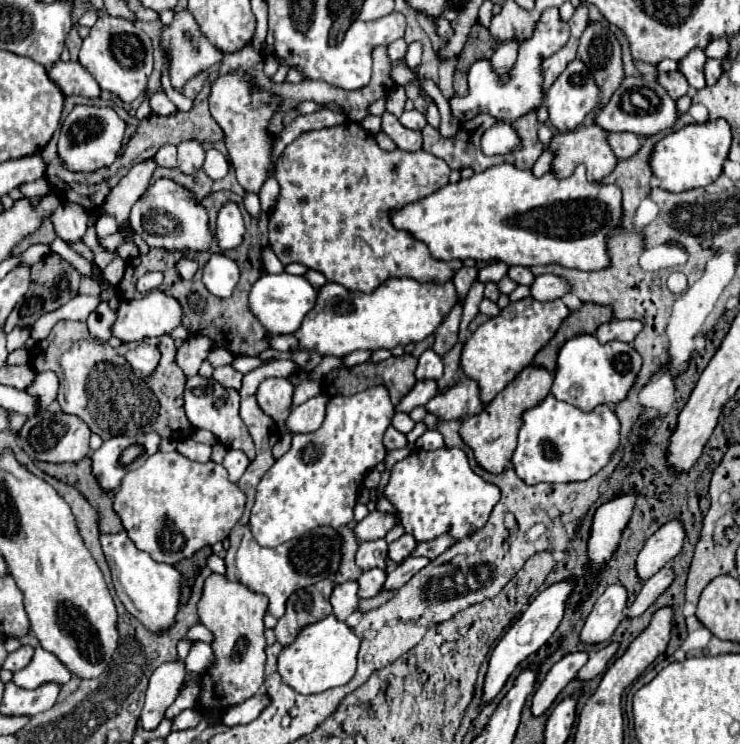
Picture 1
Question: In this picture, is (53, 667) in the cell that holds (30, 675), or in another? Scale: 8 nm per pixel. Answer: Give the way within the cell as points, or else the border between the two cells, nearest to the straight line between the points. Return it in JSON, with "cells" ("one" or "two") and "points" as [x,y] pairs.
{"cells":"one","points":[[34,679]]}

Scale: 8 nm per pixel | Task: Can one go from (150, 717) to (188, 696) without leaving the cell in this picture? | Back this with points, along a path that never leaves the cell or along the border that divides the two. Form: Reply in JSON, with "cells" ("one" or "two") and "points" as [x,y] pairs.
{"cells":"two","points":[[164,719],[165,712],[177,699],[188,672]]}

